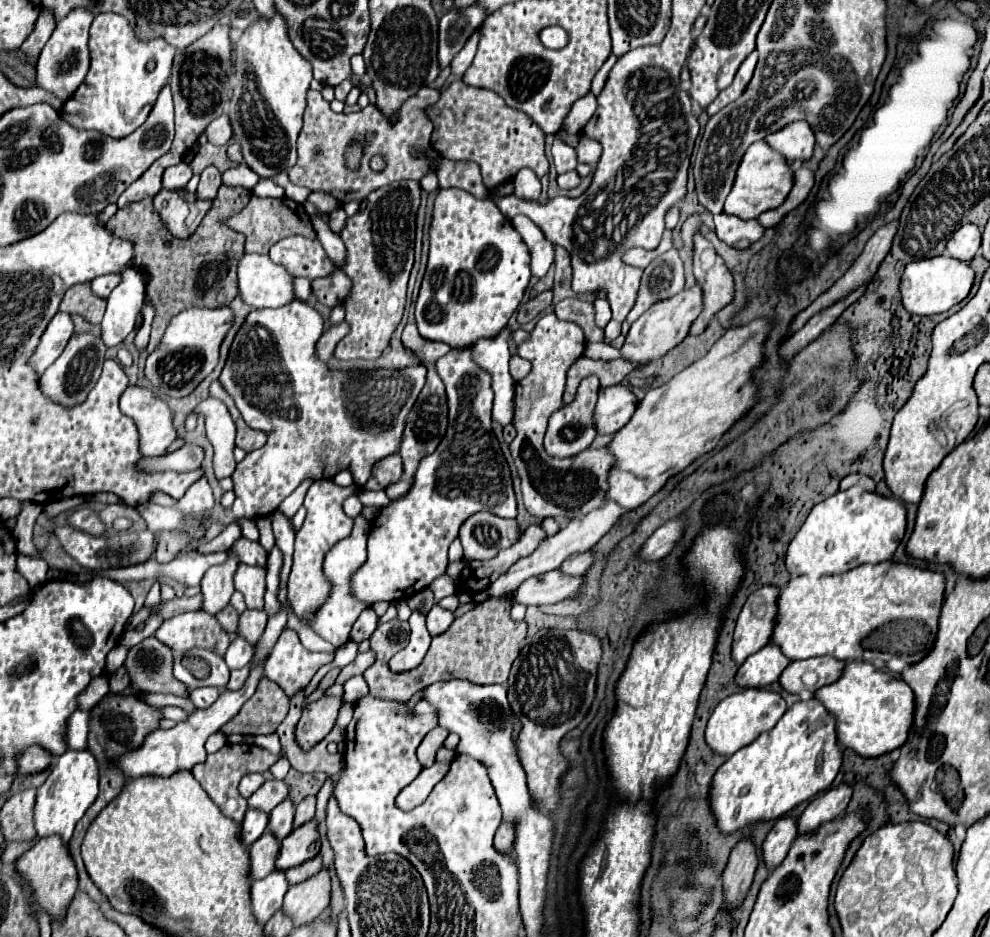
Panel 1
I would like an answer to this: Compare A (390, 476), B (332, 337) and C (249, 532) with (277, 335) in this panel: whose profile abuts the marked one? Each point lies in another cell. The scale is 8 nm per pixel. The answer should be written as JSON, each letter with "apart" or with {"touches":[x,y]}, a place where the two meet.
{"A":{"touches":[376,462]},"B":{"touches":[314,349]},"C":{"touches":[245,518]}}

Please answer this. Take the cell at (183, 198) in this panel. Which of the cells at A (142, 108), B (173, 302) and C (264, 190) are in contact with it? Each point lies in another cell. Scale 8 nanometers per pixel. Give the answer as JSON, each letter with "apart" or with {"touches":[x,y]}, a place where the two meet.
{"A":"apart","B":{"touches":[168,230]},"C":"apart"}

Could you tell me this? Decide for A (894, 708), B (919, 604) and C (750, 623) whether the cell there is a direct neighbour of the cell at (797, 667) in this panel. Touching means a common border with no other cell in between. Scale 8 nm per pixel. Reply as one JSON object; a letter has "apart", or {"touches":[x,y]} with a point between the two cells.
{"A":{"touches":[830,682]},"B":{"touches":[820,656]},"C":"apart"}

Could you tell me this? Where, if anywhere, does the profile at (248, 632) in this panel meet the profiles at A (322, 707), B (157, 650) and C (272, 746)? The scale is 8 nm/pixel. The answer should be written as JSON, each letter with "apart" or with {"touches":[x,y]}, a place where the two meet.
{"A":"apart","B":"apart","C":"apart"}

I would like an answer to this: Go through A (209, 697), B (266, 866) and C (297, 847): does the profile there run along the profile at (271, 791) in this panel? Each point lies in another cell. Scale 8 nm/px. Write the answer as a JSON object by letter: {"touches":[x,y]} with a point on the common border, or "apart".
{"A":"apart","B":"apart","C":"apart"}

